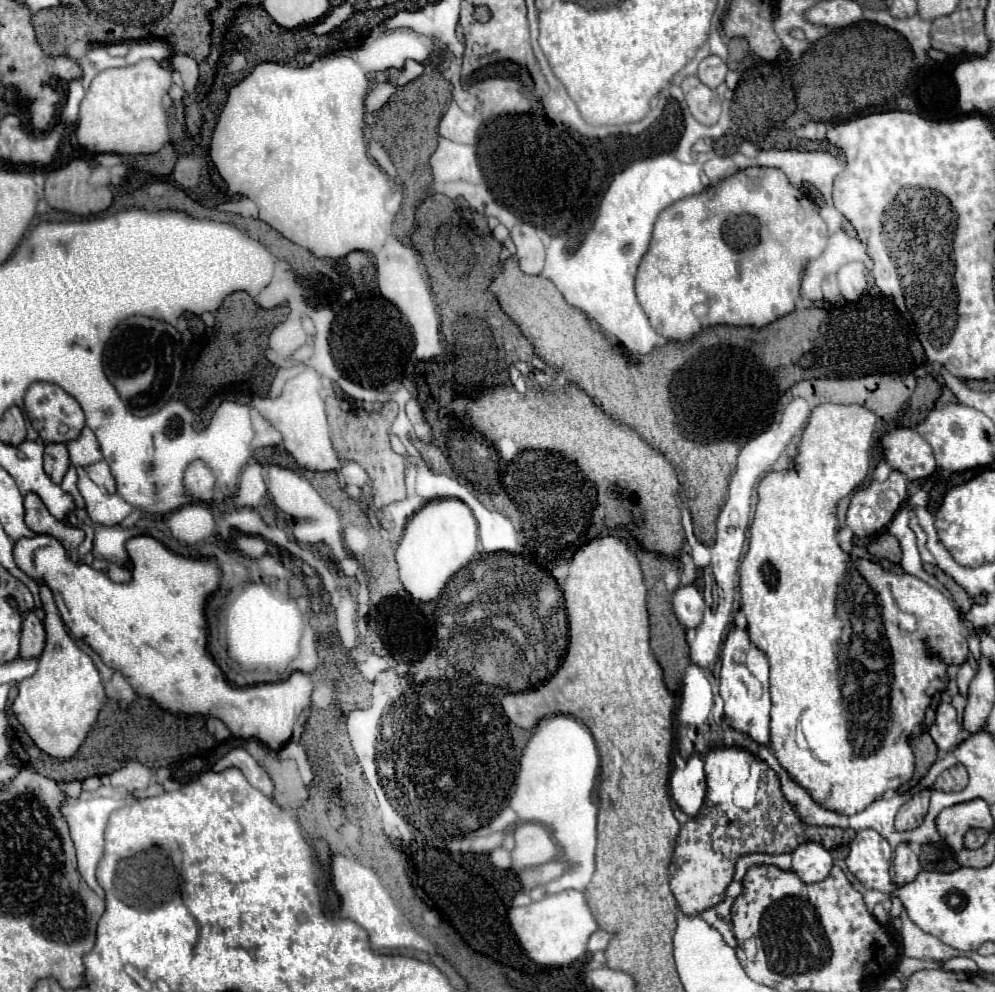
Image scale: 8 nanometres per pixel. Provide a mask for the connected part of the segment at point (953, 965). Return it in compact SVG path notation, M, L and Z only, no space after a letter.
M959 956L959 958L951 958L943 964L945 970L953 970L953 972L977 972L977 964L971 960L971 958L965 958L965 956Z

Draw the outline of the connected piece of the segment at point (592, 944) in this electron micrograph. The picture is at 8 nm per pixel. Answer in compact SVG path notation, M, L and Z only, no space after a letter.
M603 930L593 932L593 934L591 934L591 938L589 938L589 944L587 944L589 952L593 954L593 952L597 952L597 950L605 950L611 938L613 938L613 936L611 936L609 932L603 932Z

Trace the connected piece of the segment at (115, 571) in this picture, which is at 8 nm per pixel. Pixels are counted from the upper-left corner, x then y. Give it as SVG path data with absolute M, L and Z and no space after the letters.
M109 564L109 578L113 582L131 582L131 572L117 564Z

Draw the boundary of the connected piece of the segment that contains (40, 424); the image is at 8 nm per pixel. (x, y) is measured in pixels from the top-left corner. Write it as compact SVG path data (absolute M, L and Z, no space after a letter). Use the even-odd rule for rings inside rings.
M33 382L27 390L27 412L31 426L39 436L49 442L71 442L81 436L85 416L79 402L69 396L61 386L49 382ZM59 424L69 424L67 434L59 434Z

